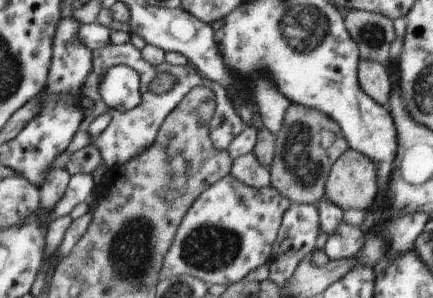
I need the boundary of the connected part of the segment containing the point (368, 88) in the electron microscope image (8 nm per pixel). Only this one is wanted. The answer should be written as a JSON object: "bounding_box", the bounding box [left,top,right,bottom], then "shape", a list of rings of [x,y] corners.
{"bounding_box":[358,60,394,107],"shape":[[[361,60],[358,65],[358,80],[361,89],[370,98],[388,107],[394,80],[385,64]]]}

